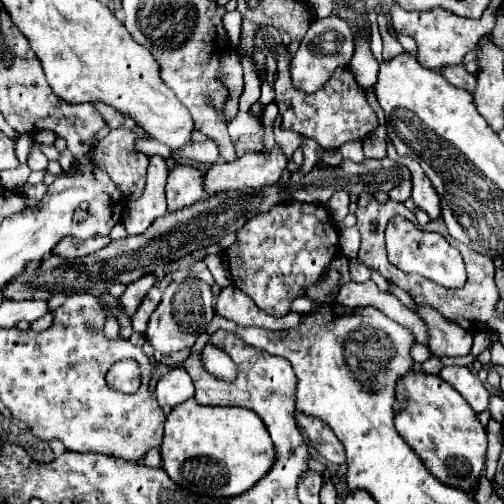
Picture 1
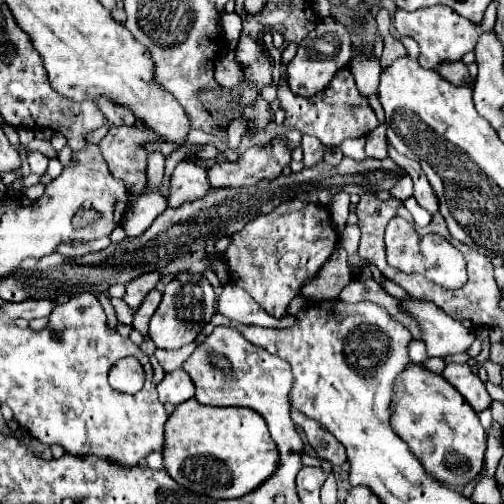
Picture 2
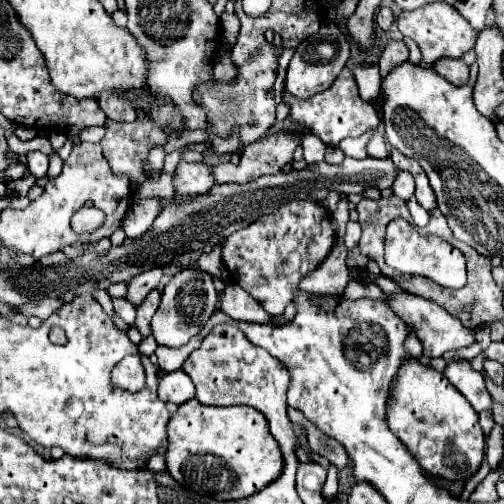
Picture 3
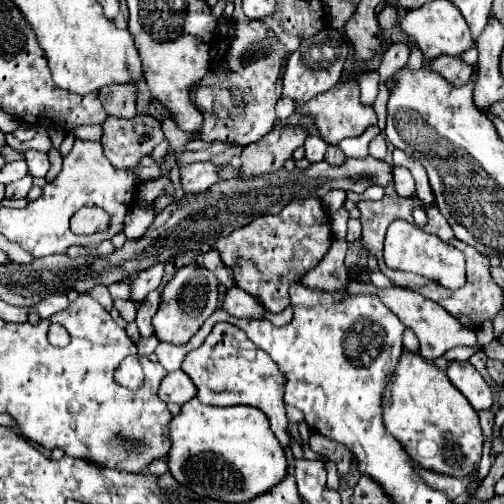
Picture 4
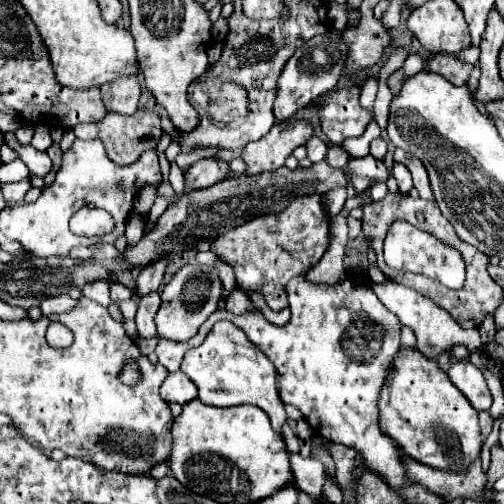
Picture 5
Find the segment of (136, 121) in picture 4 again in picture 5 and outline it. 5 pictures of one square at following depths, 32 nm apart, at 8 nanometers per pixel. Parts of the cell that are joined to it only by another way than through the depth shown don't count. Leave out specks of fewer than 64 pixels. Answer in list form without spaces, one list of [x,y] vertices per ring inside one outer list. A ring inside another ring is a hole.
[[[138,110],[132,116],[108,112],[96,126],[108,156],[118,164],[136,162],[140,154],[150,146],[156,146],[162,136],[160,116],[152,110]]]

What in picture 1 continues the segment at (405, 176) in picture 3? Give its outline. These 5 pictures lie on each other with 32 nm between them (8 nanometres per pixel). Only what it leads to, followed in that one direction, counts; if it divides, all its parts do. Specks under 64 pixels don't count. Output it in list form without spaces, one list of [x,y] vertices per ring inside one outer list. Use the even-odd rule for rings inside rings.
[[[404,180],[404,182],[398,184],[396,188],[392,188],[388,194],[390,194],[390,198],[396,200],[396,202],[404,202],[404,200],[408,200],[410,194],[412,194],[412,184],[410,184],[410,180]]]

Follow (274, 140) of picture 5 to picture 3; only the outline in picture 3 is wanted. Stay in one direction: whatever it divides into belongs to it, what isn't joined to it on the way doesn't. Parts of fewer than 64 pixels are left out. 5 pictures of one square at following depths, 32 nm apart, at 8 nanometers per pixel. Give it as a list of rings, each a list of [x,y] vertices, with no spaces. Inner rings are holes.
[[[276,132],[248,144],[240,154],[240,164],[218,164],[214,166],[214,178],[218,184],[224,182],[250,182],[264,174],[276,174],[284,168],[284,164],[292,162],[294,150],[302,144],[302,134],[294,132]]]

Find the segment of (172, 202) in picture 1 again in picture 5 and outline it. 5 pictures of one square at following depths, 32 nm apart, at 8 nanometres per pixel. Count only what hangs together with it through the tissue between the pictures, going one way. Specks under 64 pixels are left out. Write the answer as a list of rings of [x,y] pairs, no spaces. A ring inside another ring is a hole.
[[[202,158],[184,172],[186,190],[192,192],[196,188],[208,188],[208,186],[224,180],[228,174],[230,174],[230,166],[226,160]]]

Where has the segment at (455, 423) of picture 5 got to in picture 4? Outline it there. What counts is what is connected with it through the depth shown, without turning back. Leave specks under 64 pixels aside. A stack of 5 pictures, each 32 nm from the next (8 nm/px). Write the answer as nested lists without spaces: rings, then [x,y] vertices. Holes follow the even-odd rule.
[[[402,352],[382,396],[382,420],[384,428],[402,444],[408,456],[428,470],[466,476],[480,462],[484,436],[478,424],[478,412],[452,386],[446,372],[420,354]]]

